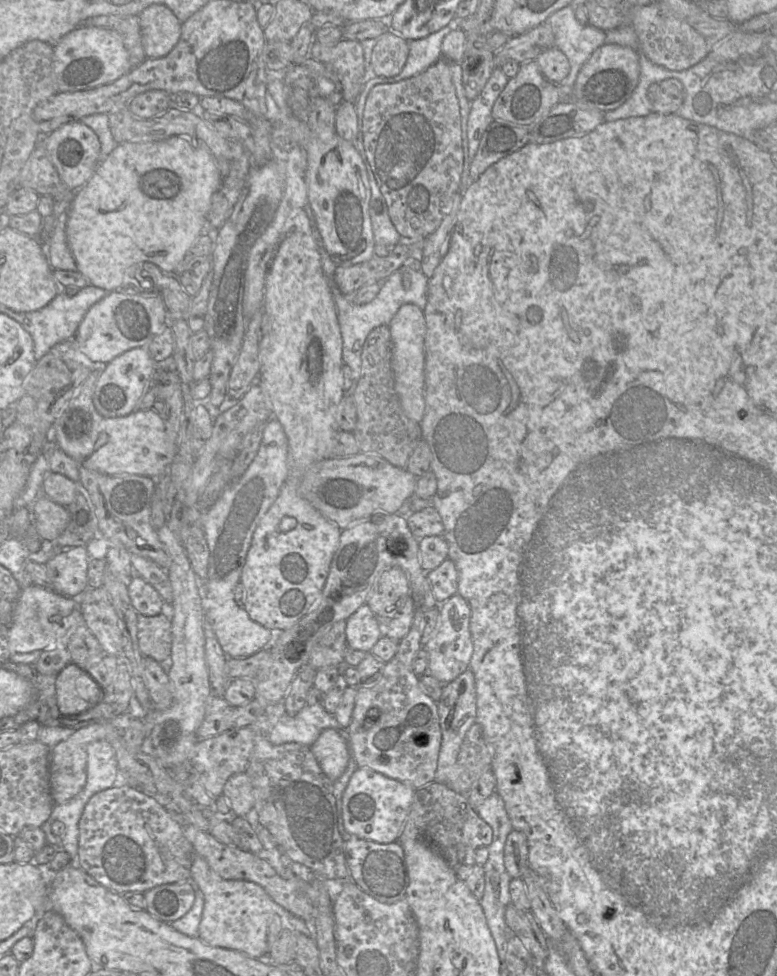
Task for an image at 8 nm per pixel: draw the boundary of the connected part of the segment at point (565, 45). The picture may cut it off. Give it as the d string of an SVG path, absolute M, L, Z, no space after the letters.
M568 5L552 13L545 22L554 33L554 47L568 58L570 72L559 85L563 101L572 101L572 87L577 75L593 54L605 43L606 32L589 24L580 24L574 15L574 6Z

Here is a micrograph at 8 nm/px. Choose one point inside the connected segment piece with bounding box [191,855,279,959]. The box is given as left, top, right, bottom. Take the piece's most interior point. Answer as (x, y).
(236, 915)

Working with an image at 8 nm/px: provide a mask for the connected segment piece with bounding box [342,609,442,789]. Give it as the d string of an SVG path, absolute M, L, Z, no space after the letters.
M416 609L409 633L399 642L395 656L385 664L380 679L371 686L357 689L351 722L346 729L342 729L352 759L359 768L370 768L388 778L410 784L415 789L435 781L442 743L437 702L422 691L419 676L413 671L414 659L426 643L423 633L423 613L426 610L428 609Z

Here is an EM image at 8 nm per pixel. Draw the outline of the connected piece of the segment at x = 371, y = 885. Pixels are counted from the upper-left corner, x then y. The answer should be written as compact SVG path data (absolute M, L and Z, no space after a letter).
M349 836L345 842L345 854L350 880L363 892L387 904L405 899L408 886L408 868L404 849L399 841L382 844Z

